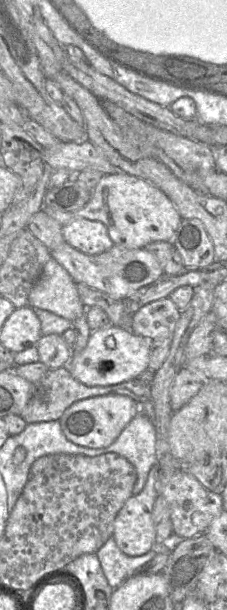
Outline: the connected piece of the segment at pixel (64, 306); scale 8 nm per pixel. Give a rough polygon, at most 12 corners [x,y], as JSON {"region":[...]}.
{"region":[[51,257],[29,306],[73,322],[87,311],[68,271]]}

